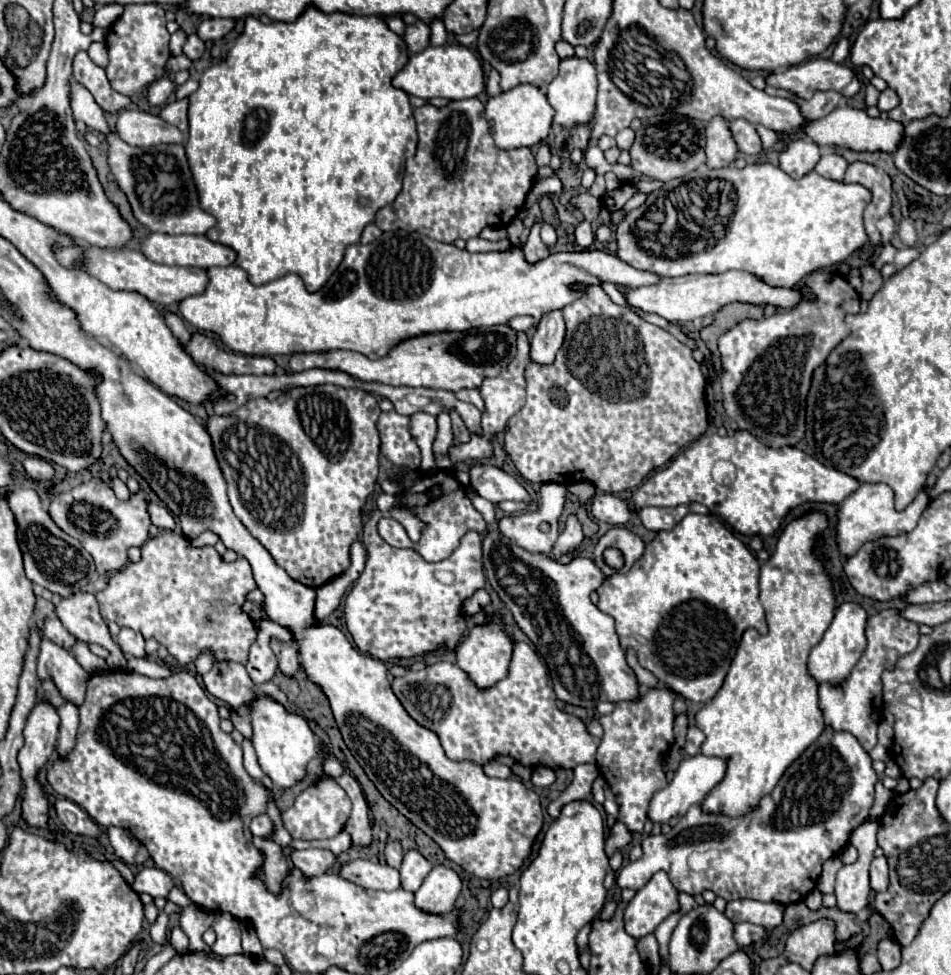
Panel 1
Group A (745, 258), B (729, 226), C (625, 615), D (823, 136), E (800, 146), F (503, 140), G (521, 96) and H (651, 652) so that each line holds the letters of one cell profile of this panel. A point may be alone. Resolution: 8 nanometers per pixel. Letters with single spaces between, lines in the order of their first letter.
A B
C H
D
E
F G

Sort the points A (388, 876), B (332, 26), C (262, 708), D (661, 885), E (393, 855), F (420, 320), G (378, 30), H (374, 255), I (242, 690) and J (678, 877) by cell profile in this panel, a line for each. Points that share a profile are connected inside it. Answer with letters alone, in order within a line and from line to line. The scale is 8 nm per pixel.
A
B G
C
D
E
F H
I
J

